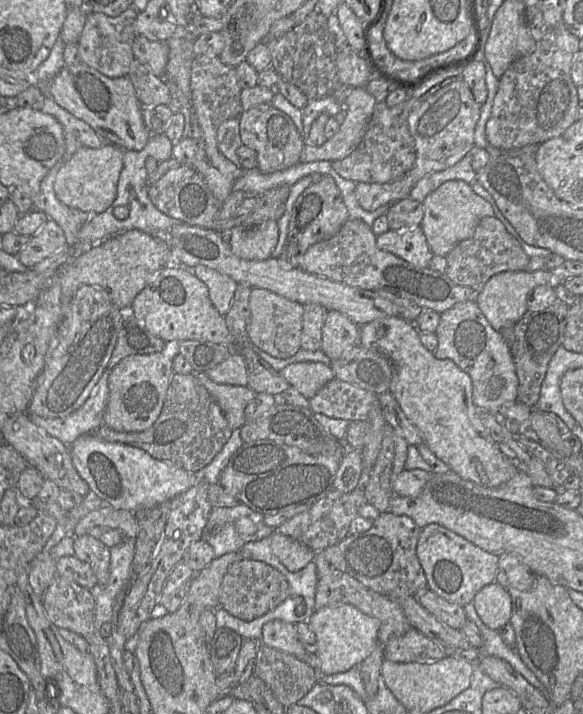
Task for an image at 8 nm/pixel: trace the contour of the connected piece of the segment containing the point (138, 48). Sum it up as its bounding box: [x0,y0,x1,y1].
[133,35,169,78]

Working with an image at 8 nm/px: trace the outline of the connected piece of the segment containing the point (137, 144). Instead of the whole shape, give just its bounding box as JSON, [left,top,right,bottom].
[48,63,152,151]

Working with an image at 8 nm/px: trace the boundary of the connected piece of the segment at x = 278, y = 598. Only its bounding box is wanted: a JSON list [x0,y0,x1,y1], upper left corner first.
[220,559,288,621]

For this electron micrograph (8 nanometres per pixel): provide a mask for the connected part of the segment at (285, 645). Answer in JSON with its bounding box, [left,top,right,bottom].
[261,620,306,661]

